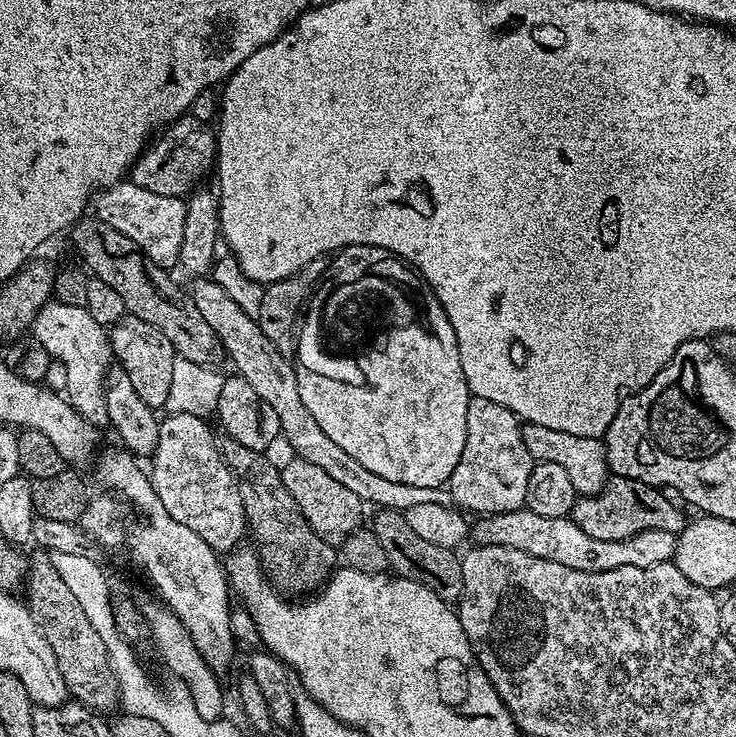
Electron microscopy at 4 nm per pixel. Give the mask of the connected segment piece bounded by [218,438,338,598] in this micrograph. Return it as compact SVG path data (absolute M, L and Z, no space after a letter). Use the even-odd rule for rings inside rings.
M224 438L219 441L218 447L226 466L236 473L246 528L256 539L254 548L268 583L288 598L300 598L323 588L337 567L337 549L310 530L302 510L298 510L298 502L290 498L290 490L286 490L286 482L282 482L280 468L272 465L265 453L250 450L242 446L242 442Z

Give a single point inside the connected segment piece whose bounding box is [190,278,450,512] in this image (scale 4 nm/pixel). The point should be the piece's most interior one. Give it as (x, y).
(273, 375)

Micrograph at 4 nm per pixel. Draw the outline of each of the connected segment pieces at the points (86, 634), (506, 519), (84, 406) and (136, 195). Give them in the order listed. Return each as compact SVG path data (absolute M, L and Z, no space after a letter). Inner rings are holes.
M47 551L36 552L27 557L28 575L26 577L26 589L28 598L26 605L33 616L34 625L46 638L47 645L54 653L54 659L58 664L58 671L68 687L68 695L77 705L91 710L96 714L111 713L120 703L120 691L118 682L114 678L114 670L110 670L110 660L106 654L106 646L90 626L90 618L82 614L82 606L78 606L78 598L58 578L58 570L54 570L54 562Z
M525 507L493 516L481 515L477 520L480 521L473 523L470 528L471 539L477 545L510 546L534 558L546 558L550 562L558 562L561 566L570 566L570 570L601 572L618 570L618 566L645 568L669 563L676 555L677 533L666 530L644 530L618 542L602 542L602 538L590 538L586 530L578 530L576 523L569 517L542 518L542 514L534 514Z
M52 302L41 311L32 322L31 331L34 339L42 342L53 361L59 361L66 370L66 386L64 392L66 399L85 420L95 422L103 421L104 410L104 384L102 377L106 372L104 359L110 356L110 336L105 325L94 322L85 308L78 306L61 305Z
M121 182L99 189L94 196L94 208L95 204L95 219L118 230L118 234L126 234L126 238L130 238L130 242L139 246L146 258L150 258L150 262L169 270L179 265L187 212L186 203L181 197L154 194L153 191L144 190L134 183Z

